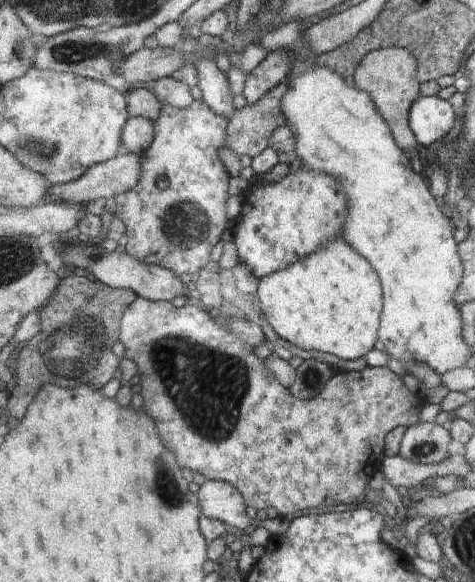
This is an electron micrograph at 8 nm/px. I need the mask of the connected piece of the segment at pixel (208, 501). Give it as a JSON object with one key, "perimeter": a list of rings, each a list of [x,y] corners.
{"perimeter":[[[206,480],[197,492],[203,514],[216,518],[230,527],[246,529],[254,524],[254,519],[246,514],[245,499],[231,483],[222,480]]]}

